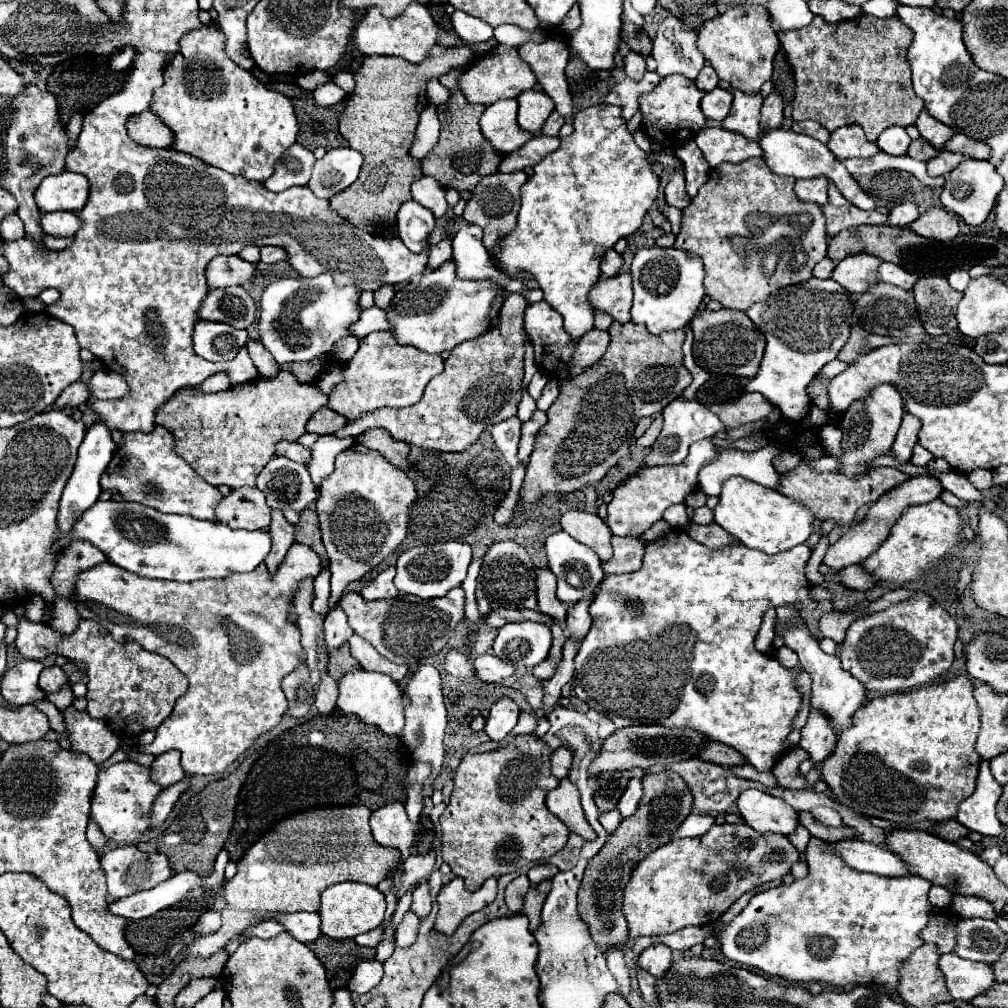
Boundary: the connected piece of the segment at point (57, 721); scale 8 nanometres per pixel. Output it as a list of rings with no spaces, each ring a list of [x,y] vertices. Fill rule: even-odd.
[[[41,701],[35,703],[34,707],[46,713],[46,717],[48,717],[48,721],[50,721],[50,727],[52,727],[54,731],[58,731],[58,733],[64,731],[64,725],[62,725],[62,713],[60,713],[60,709],[58,709],[56,705],[52,705],[50,701]]]

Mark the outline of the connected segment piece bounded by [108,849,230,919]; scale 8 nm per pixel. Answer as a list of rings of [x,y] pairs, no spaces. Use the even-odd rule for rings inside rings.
[[[222,849],[218,859],[216,859],[216,867],[214,867],[214,873],[206,879],[198,879],[198,875],[194,875],[192,871],[184,871],[184,873],[178,873],[178,875],[172,875],[170,879],[166,879],[162,885],[156,885],[148,891],[140,891],[140,893],[134,893],[130,897],[124,897],[124,899],[116,899],[114,903],[108,903],[108,911],[112,915],[118,915],[118,917],[124,917],[124,919],[144,919],[144,917],[150,917],[162,909],[168,909],[172,905],[176,905],[178,901],[184,899],[184,895],[194,889],[194,887],[204,887],[206,895],[214,895],[214,893],[222,893],[222,887],[214,887],[214,883],[222,883],[224,881],[224,865],[228,863],[228,853]]]

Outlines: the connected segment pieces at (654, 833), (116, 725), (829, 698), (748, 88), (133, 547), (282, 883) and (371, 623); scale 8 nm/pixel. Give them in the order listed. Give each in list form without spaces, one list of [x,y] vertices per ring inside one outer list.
[[[646,773],[642,787],[644,795],[636,813],[630,819],[622,819],[616,833],[610,835],[600,853],[590,859],[578,893],[578,913],[588,923],[590,935],[602,951],[626,943],[628,925],[622,913],[622,891],[634,867],[658,845],[666,845],[676,827],[692,813],[692,793],[678,773]]]
[[[18,605],[14,613],[18,615],[18,637],[16,647],[24,659],[44,659],[50,653],[66,655],[70,661],[84,663],[88,673],[88,707],[86,711],[92,717],[112,719],[114,733],[124,737],[140,735],[148,729],[156,729],[174,709],[174,703],[180,695],[186,693],[186,677],[162,655],[150,653],[138,643],[118,643],[110,635],[102,635],[96,621],[82,621],[78,631],[70,639],[60,639],[46,625],[32,623],[24,616],[24,606]]]
[[[776,607],[776,615],[778,615],[776,633],[780,633],[784,637],[786,647],[790,647],[798,655],[802,671],[806,671],[812,679],[810,707],[822,711],[830,719],[830,723],[834,727],[834,733],[840,735],[842,731],[852,727],[852,715],[862,705],[866,705],[866,701],[868,701],[866,699],[866,687],[858,679],[854,679],[850,673],[842,671],[840,659],[836,655],[826,655],[818,647],[818,641],[810,635],[810,631],[806,629],[806,623],[804,623],[804,619],[800,617],[798,611],[794,611],[792,607]]]
[[[736,5],[708,19],[698,31],[698,49],[716,69],[718,77],[742,93],[760,93],[762,85],[772,79],[772,61],[780,47],[776,31],[768,23],[768,11],[762,5]]]
[[[96,501],[78,521],[78,527],[58,545],[64,547],[70,539],[90,539],[110,563],[126,571],[170,581],[220,579],[236,571],[248,573],[270,553],[268,531],[230,529],[226,523],[206,523],[190,515],[166,515],[152,507],[126,501]]]
[[[345,805],[322,807],[298,813],[290,819],[280,821],[272,831],[262,835],[238,861],[238,873],[232,879],[224,881],[224,893],[218,897],[208,897],[210,911],[218,911],[222,915],[222,927],[210,935],[196,935],[194,941],[186,947],[184,959],[206,959],[230,941],[236,934],[250,927],[260,917],[270,917],[278,913],[296,913],[296,911],[316,911],[318,909],[318,895],[336,883],[342,881],[358,881],[376,887],[382,879],[390,875],[392,869],[398,865],[400,851],[378,847],[370,835],[370,819],[372,811],[364,805]]]
[[[456,587],[438,599],[420,599],[416,595],[408,595],[408,599],[398,597],[388,601],[366,601],[358,593],[346,593],[340,599],[340,605],[346,611],[354,633],[366,639],[380,655],[398,665],[412,665],[434,655],[454,637],[456,625],[464,619],[464,601],[464,589]]]

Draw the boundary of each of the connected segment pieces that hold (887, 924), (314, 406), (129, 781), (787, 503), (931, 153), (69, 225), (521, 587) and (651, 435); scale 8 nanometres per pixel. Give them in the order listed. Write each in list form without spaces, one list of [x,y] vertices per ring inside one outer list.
[[[810,839],[810,851],[806,851],[808,875],[792,885],[778,885],[774,889],[762,891],[750,899],[734,921],[718,933],[722,953],[746,967],[764,971],[766,975],[778,975],[792,983],[820,981],[836,987],[844,985],[866,985],[876,983],[884,987],[896,987],[900,965],[910,957],[914,949],[922,945],[918,931],[928,923],[934,907],[926,899],[932,883],[920,875],[906,877],[882,877],[876,873],[858,873],[842,859],[818,851],[814,843],[820,839]]]
[[[280,371],[274,379],[254,379],[220,393],[202,393],[194,387],[180,389],[162,407],[158,407],[156,423],[174,435],[178,455],[182,455],[182,459],[202,479],[212,485],[228,485],[230,489],[238,489],[244,485],[254,487],[262,467],[276,457],[276,443],[296,441],[302,437],[306,433],[308,419],[324,405],[328,405],[328,399],[318,391],[318,387],[312,383],[298,383],[290,371]]]
[[[124,761],[110,765],[106,771],[98,773],[98,783],[92,795],[90,817],[100,825],[108,841],[130,845],[152,829],[150,809],[162,787],[150,779],[150,767],[134,761]]]
[[[734,477],[724,483],[714,519],[746,547],[756,547],[766,553],[780,553],[804,543],[812,535],[816,521],[814,513],[802,507],[802,503],[788,499],[774,489],[754,485],[754,481],[742,477]]]
[[[920,137],[920,139],[916,139],[916,141],[910,143],[910,147],[908,147],[908,155],[910,155],[912,159],[918,159],[918,161],[928,161],[928,159],[936,157],[938,151],[936,151],[934,147],[930,147],[930,143],[928,143],[926,139]]]
[[[58,211],[58,213],[44,213],[42,221],[40,221],[42,229],[46,235],[54,235],[54,237],[72,237],[82,221],[78,217],[78,213],[70,213],[70,211]]]
[[[498,541],[484,555],[484,563],[478,575],[476,601],[480,615],[488,615],[494,609],[534,609],[536,607],[536,567],[528,555],[528,551],[516,541]]]
[[[656,417],[652,421],[652,425],[646,429],[646,433],[636,439],[636,445],[640,445],[640,447],[652,447],[652,443],[658,439],[660,431],[662,431],[662,417]]]

